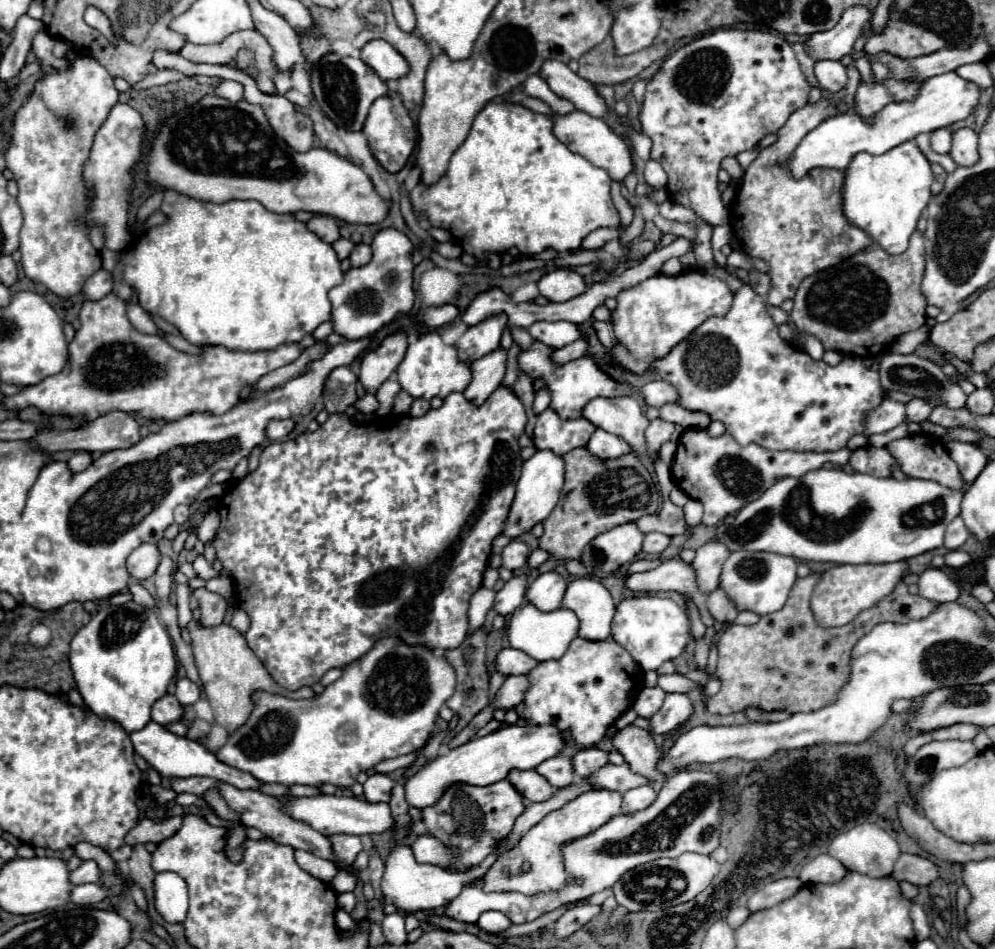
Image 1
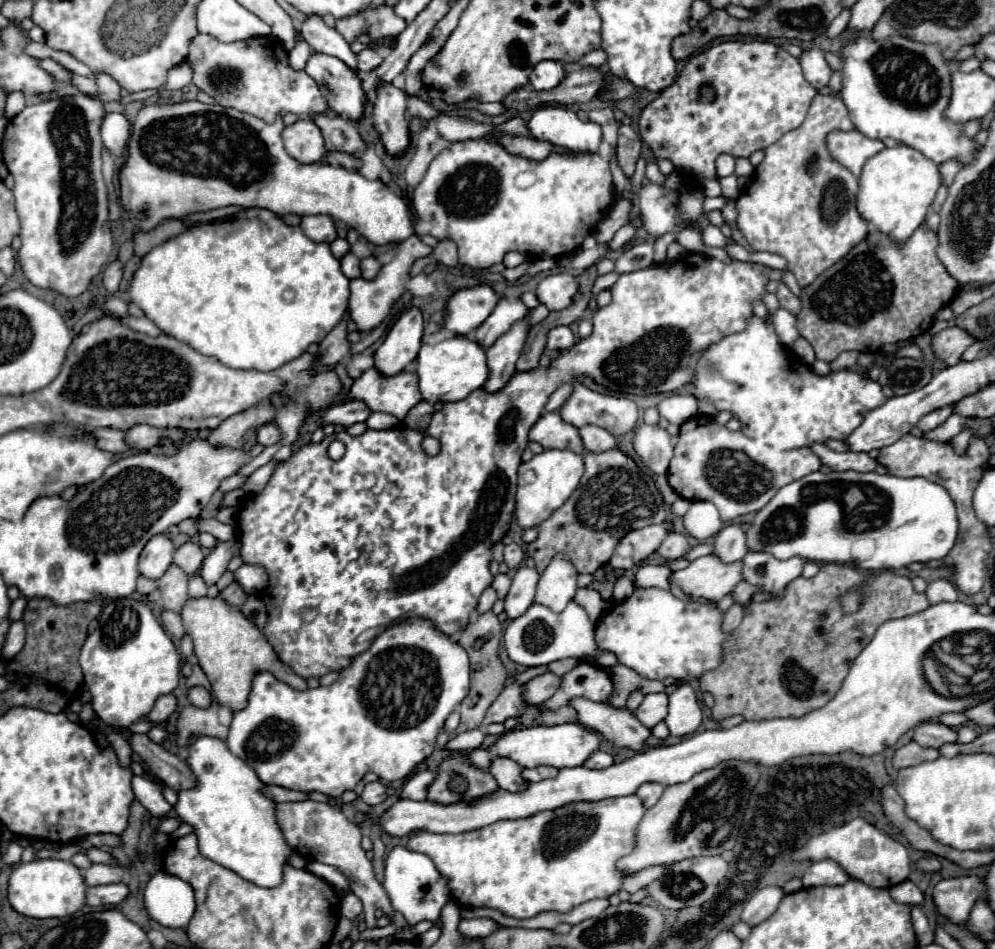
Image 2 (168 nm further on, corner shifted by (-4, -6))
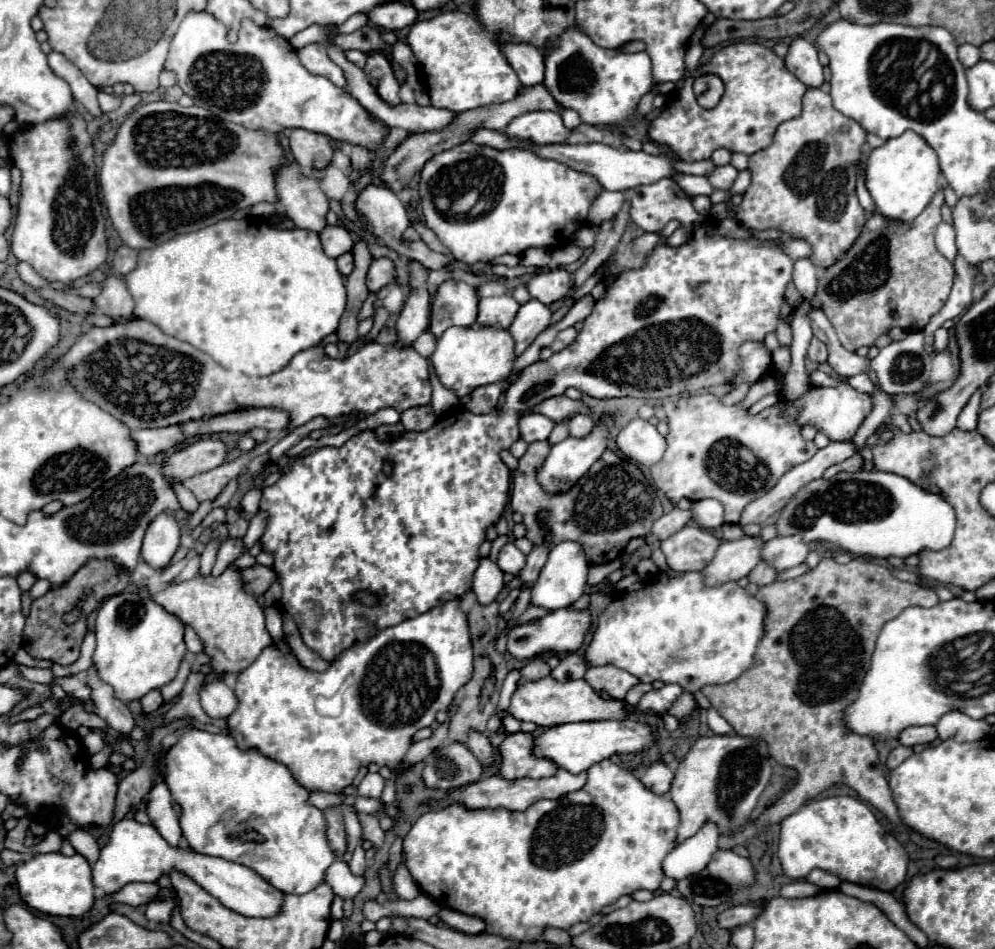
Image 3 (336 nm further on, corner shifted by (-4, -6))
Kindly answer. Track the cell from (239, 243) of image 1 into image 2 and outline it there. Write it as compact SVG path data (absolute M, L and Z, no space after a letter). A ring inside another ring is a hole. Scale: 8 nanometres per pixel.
M253 207L253 209L243 209L243 211L235 213L235 215L223 217L219 221L193 225L193 227L185 229L183 233L179 233L177 237L153 247L143 257L141 267L133 273L133 279L131 279L131 285L129 285L129 295L131 295L131 301L145 311L147 319L151 319L163 333L187 343L189 347L193 347L201 355L217 357L223 365L233 367L233 369L273 371L273 369L281 367L283 363L295 359L297 355L305 353L305 349L311 343L321 343L325 339L325 335L343 319L343 315L347 311L347 299L349 299L349 279L343 275L341 263L339 263L339 259L335 259L331 255L331 249L329 249L327 243L313 243L309 237L305 237L301 227L287 225L273 211L265 211L265 209Z

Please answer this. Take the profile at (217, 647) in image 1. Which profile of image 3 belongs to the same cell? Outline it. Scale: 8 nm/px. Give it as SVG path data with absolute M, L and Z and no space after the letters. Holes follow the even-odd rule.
M233 565L217 577L195 575L189 581L171 581L163 591L153 593L153 599L197 631L199 639L205 643L205 653L213 659L211 667L219 677L225 671L243 671L273 641L265 629L265 615L257 597L245 591L241 569Z

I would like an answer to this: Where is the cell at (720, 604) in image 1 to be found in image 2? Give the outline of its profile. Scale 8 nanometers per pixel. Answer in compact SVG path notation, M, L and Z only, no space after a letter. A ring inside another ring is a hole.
M741 581L735 589L733 589L733 601L735 603L741 603L741 605L745 605L749 599L751 599L751 595L753 593L757 593L757 587L753 587L753 585L749 585L749 583L745 583L745 581Z

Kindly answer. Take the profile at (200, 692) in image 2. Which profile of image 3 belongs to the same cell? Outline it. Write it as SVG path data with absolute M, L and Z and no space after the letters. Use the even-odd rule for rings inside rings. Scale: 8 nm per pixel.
M209 679L201 689L201 707L209 717L229 717L237 707L231 683L225 679Z

